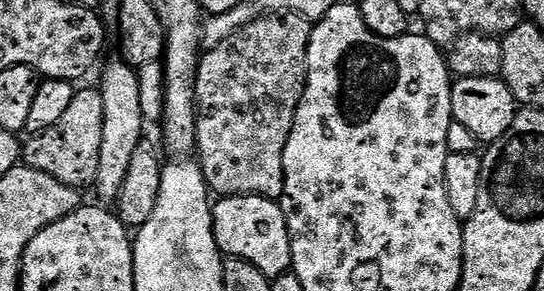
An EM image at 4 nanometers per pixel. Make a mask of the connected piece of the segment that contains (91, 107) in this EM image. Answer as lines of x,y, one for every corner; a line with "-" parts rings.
97,89
91,91
76,90
73,102
65,114
49,129
32,134
28,143
24,142
21,147
21,159
26,166
37,169
41,173
49,173
49,177
57,177
70,187
86,188
85,185
94,184
97,177
97,161
101,157
101,129
105,125
105,103
101,101
101,93

